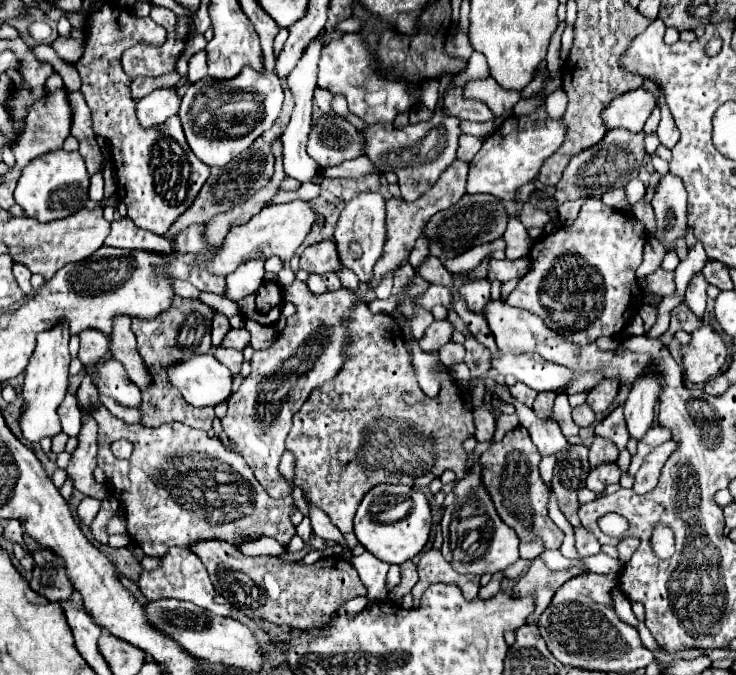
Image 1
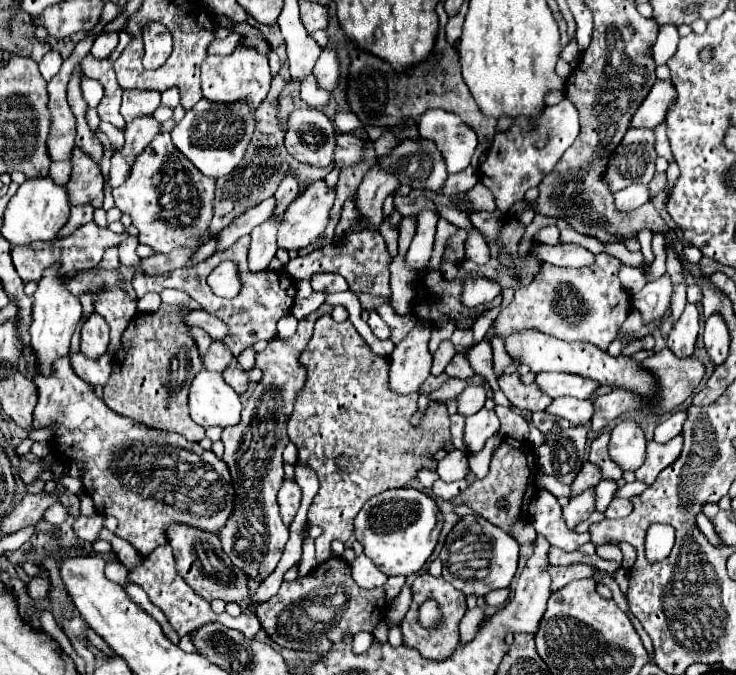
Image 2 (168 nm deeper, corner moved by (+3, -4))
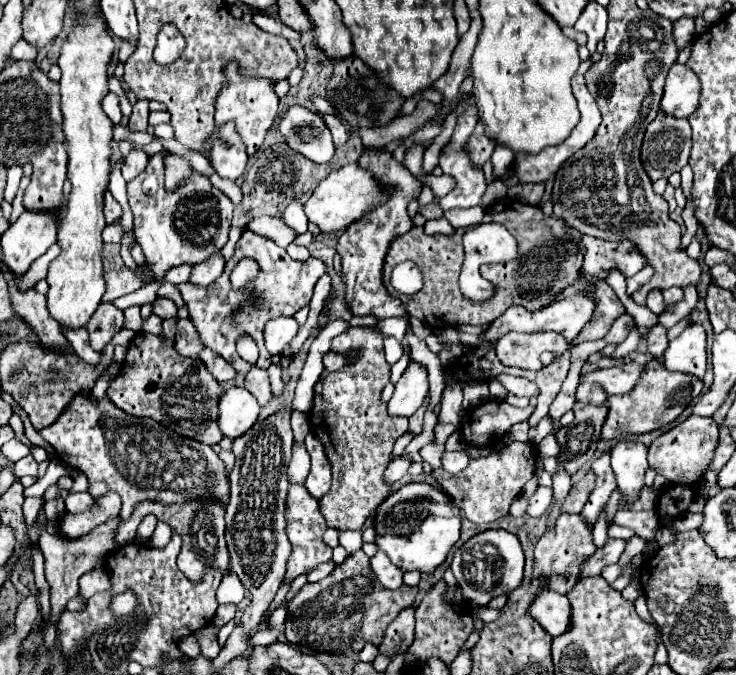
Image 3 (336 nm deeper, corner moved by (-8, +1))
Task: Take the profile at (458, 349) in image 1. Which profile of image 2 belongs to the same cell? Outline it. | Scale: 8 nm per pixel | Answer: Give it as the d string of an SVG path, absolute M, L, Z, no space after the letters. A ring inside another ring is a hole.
M456 353L455 356L453 356L453 360L447 364L445 372L447 372L449 376L455 376L455 378L467 378L467 376L473 376L471 366L467 364L467 360L463 358L463 354L461 353Z

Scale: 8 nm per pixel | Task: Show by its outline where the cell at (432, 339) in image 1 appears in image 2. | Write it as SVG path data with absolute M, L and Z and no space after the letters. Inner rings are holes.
M417 320L413 332L405 336L391 354L391 388L399 394L417 392L425 378L431 374L431 352L429 352L429 322Z

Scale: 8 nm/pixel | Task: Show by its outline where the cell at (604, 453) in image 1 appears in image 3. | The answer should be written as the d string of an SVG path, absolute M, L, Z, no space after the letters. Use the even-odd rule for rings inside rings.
M590 471L590 473L586 473L586 477L584 477L580 483L576 483L576 485L570 489L568 497L566 497L564 503L562 503L562 513L580 513L580 511L582 511L582 507L584 507L588 495L592 493L592 483L594 483L594 479L596 479L596 477L594 477L592 471Z

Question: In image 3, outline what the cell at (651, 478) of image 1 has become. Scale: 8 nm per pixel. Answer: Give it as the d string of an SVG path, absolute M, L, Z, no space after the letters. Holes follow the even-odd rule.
M690 415L684 423L676 425L668 433L662 433L648 449L648 463L656 469L658 475L664 475L670 483L700 485L704 483L704 473L714 459L714 449L718 445L718 425L712 417Z

